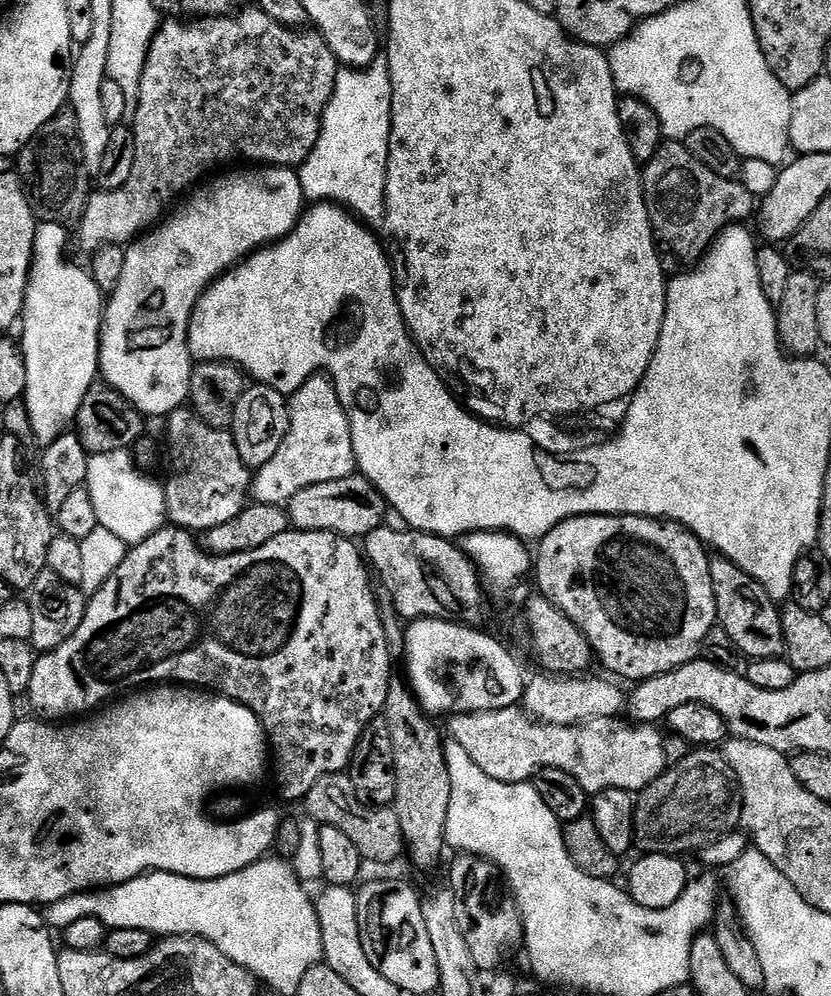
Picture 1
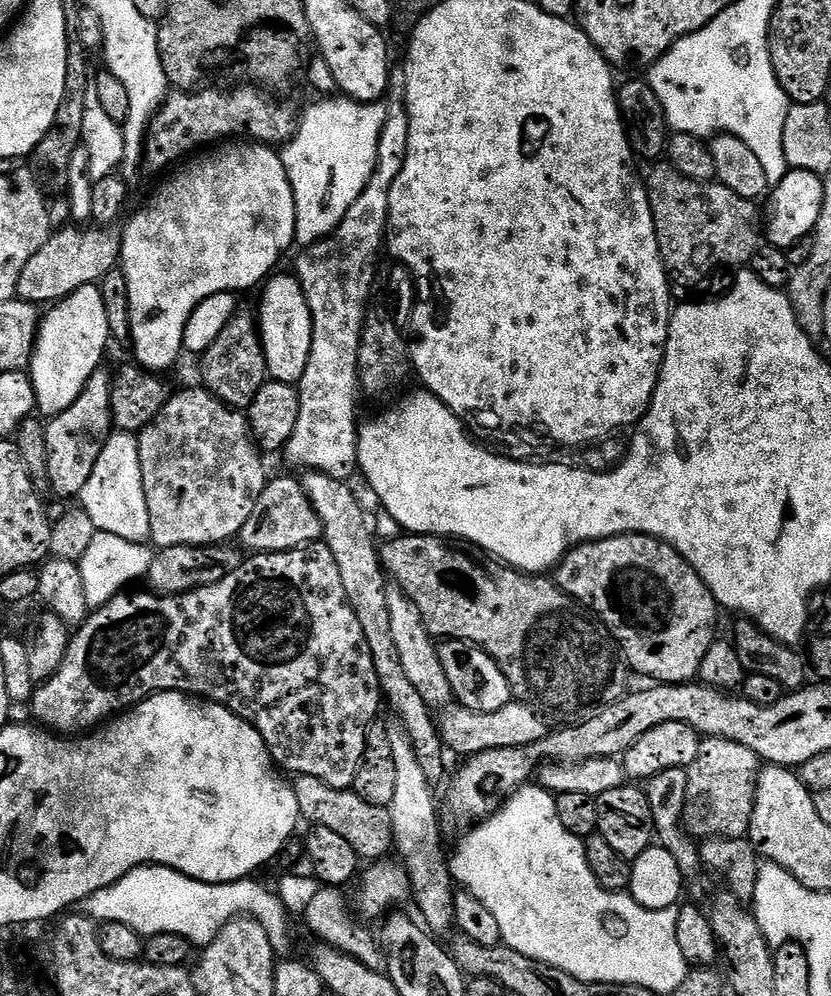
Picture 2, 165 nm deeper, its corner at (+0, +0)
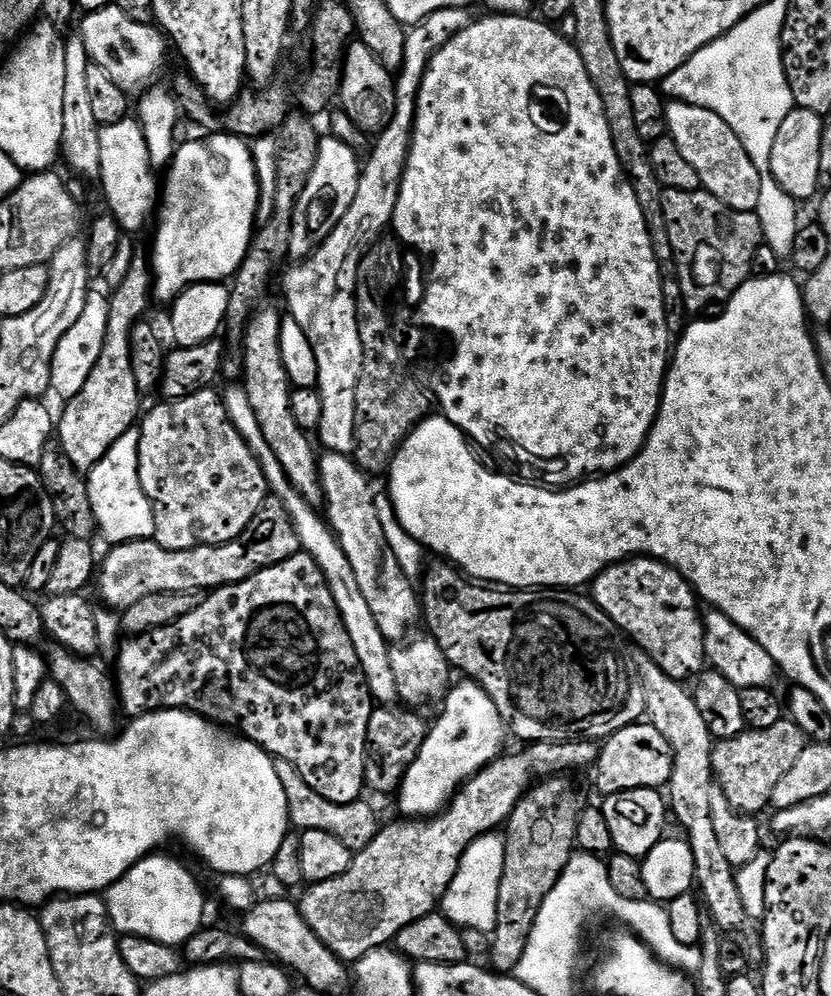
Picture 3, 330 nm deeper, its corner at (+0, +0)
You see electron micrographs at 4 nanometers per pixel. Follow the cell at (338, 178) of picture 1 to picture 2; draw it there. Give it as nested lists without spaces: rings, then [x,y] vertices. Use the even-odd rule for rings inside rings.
[[[343,94],[331,98],[317,99],[317,104],[309,106],[299,117],[296,133],[283,145],[280,157],[286,166],[286,174],[290,178],[290,186],[294,189],[294,210],[296,211],[296,239],[300,246],[315,244],[323,240],[346,218],[346,210],[358,202],[362,190],[370,182],[376,169],[378,158],[378,138],[382,134],[384,119],[388,113],[383,103],[359,104]]]

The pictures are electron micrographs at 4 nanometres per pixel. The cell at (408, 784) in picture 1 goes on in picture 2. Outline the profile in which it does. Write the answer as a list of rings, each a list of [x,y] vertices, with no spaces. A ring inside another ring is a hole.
[[[308,470],[299,477],[299,481],[306,498],[310,498],[310,506],[318,514],[324,531],[322,543],[328,547],[330,554],[334,554],[334,562],[338,562],[346,598],[362,625],[362,634],[366,634],[366,646],[370,646],[370,658],[374,658],[374,670],[378,674],[383,699],[387,707],[388,704],[392,707],[391,715],[399,720],[406,734],[410,734],[410,742],[414,742],[414,754],[418,754],[418,763],[421,764],[426,778],[439,782],[444,776],[446,749],[440,739],[433,709],[429,708],[422,694],[418,694],[418,689],[410,683],[391,635],[390,609],[386,606],[390,580],[385,573],[384,563],[380,560],[378,540],[374,535],[370,516],[364,513],[364,508],[360,505],[361,497],[351,492],[347,480],[330,478],[330,474],[325,472]]]

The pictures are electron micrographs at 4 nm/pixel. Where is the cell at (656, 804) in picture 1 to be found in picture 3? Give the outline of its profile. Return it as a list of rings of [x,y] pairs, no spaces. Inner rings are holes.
[[[790,718],[779,720],[774,726],[766,730],[757,728],[739,732],[736,736],[725,736],[717,739],[712,746],[712,773],[716,776],[716,782],[723,799],[738,812],[745,814],[760,814],[760,811],[771,805],[774,786],[794,766],[795,760],[800,757],[806,743],[804,731]]]

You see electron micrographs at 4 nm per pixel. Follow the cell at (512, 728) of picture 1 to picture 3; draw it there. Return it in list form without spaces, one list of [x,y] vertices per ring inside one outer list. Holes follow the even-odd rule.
[[[325,451],[319,457],[319,462],[320,481],[324,490],[323,505],[328,508],[328,525],[332,527],[332,533],[342,546],[350,567],[354,569],[358,587],[362,589],[378,622],[378,630],[382,630],[382,634],[390,642],[403,641],[411,633],[408,631],[416,623],[421,623],[422,596],[414,580],[399,566],[398,559],[386,540],[378,510],[375,509],[374,489],[368,485],[369,477],[351,455],[342,452]]]

